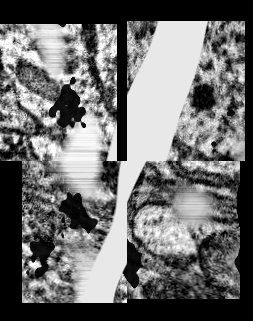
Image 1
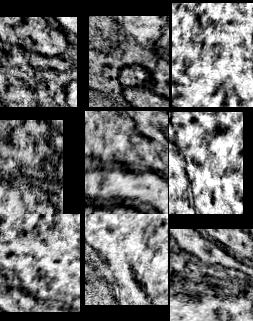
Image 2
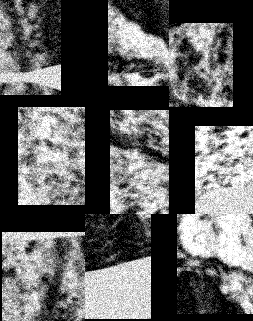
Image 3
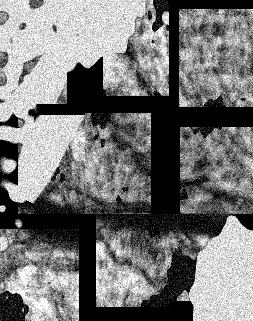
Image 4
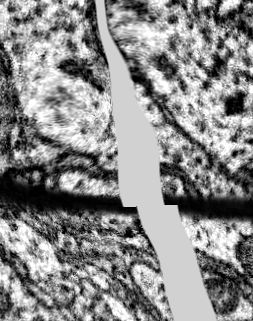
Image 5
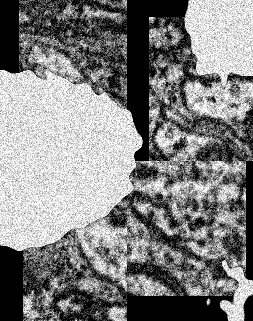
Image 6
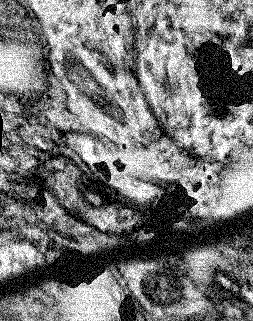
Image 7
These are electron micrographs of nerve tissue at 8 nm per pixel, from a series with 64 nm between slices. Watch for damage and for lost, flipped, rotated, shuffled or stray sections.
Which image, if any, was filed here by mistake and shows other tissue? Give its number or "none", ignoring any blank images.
3

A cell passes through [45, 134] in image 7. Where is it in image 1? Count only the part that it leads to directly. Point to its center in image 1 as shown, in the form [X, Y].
[3, 141]

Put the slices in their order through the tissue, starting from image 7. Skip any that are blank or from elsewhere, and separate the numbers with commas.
7, 1, 5, 6, 4, 2

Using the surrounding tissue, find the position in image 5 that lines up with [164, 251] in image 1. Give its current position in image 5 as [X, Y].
[204, 246]

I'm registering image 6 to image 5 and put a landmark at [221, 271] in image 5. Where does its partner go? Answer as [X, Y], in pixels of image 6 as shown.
[215, 131]

